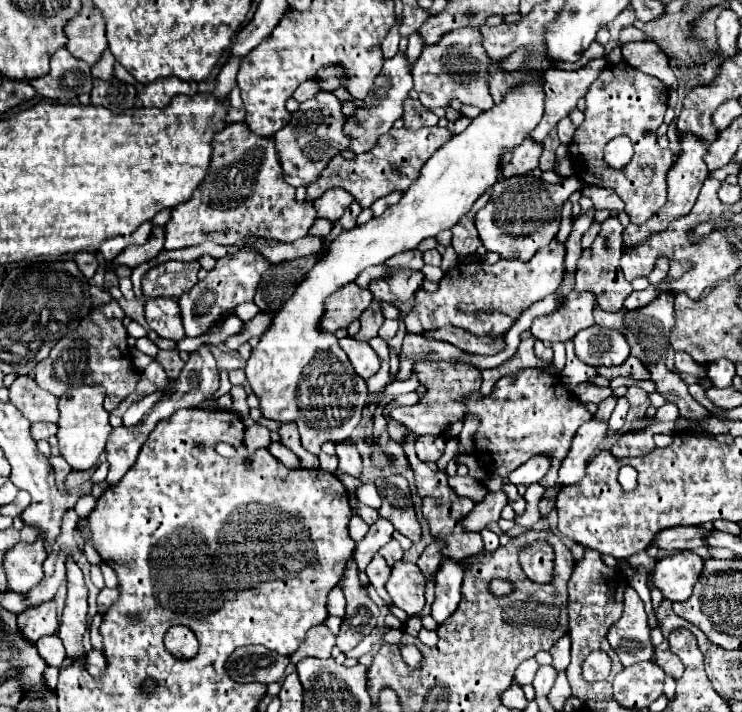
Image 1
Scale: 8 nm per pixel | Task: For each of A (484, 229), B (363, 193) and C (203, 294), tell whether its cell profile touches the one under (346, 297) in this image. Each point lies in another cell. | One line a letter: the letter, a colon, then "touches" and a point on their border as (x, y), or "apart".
A: apart
B: apart
C: apart

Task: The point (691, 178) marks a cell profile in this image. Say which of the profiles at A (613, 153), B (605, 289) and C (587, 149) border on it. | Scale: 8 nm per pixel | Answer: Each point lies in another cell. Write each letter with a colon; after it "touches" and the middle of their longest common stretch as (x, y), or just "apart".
A: apart
B: touches (622, 239)
C: touches (665, 200)

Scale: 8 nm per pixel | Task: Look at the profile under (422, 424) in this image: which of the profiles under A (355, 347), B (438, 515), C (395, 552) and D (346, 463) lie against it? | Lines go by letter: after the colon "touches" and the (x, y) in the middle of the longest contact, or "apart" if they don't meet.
A: apart
B: touches (413, 431)
C: apart
D: apart

